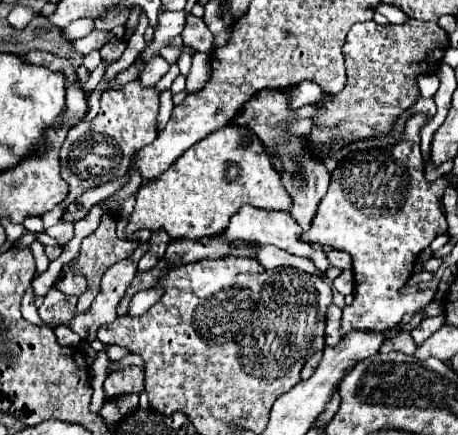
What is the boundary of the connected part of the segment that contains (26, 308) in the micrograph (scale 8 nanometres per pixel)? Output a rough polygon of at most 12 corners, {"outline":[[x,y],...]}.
{"outline":[[29,286],[21,300],[21,312],[27,322],[45,326],[37,314],[35,294]]}

